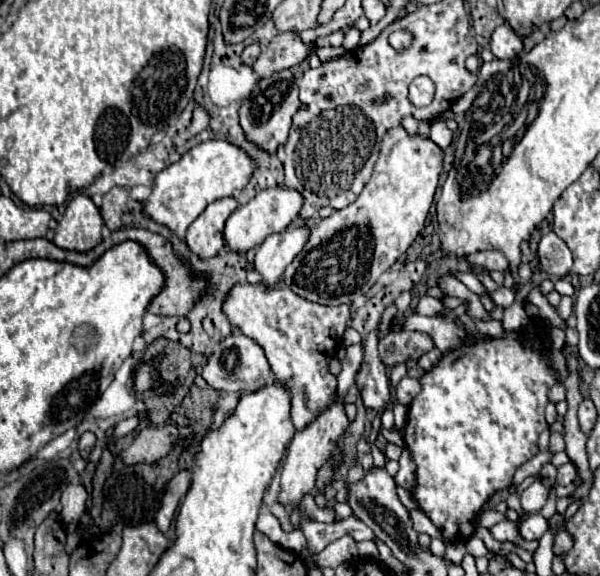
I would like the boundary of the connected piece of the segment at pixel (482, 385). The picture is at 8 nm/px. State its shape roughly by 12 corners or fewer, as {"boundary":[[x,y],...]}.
{"boundary":[[545,331],[421,377],[413,497],[451,543],[539,453]]}

